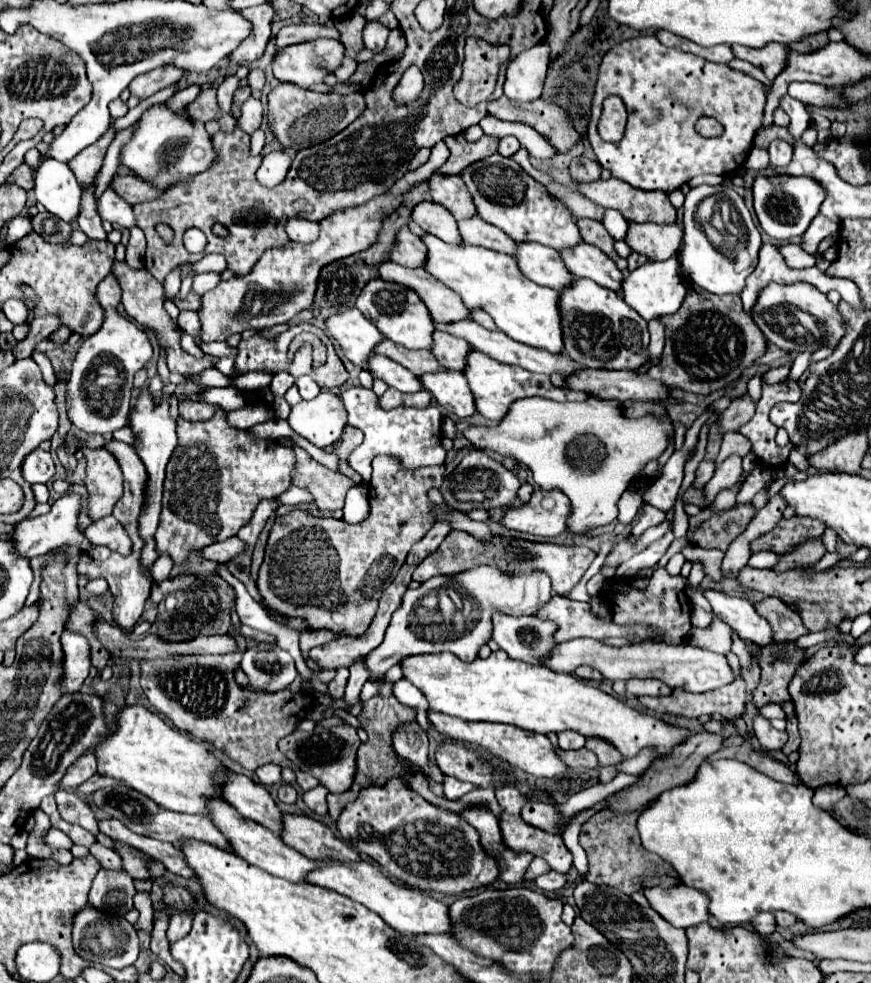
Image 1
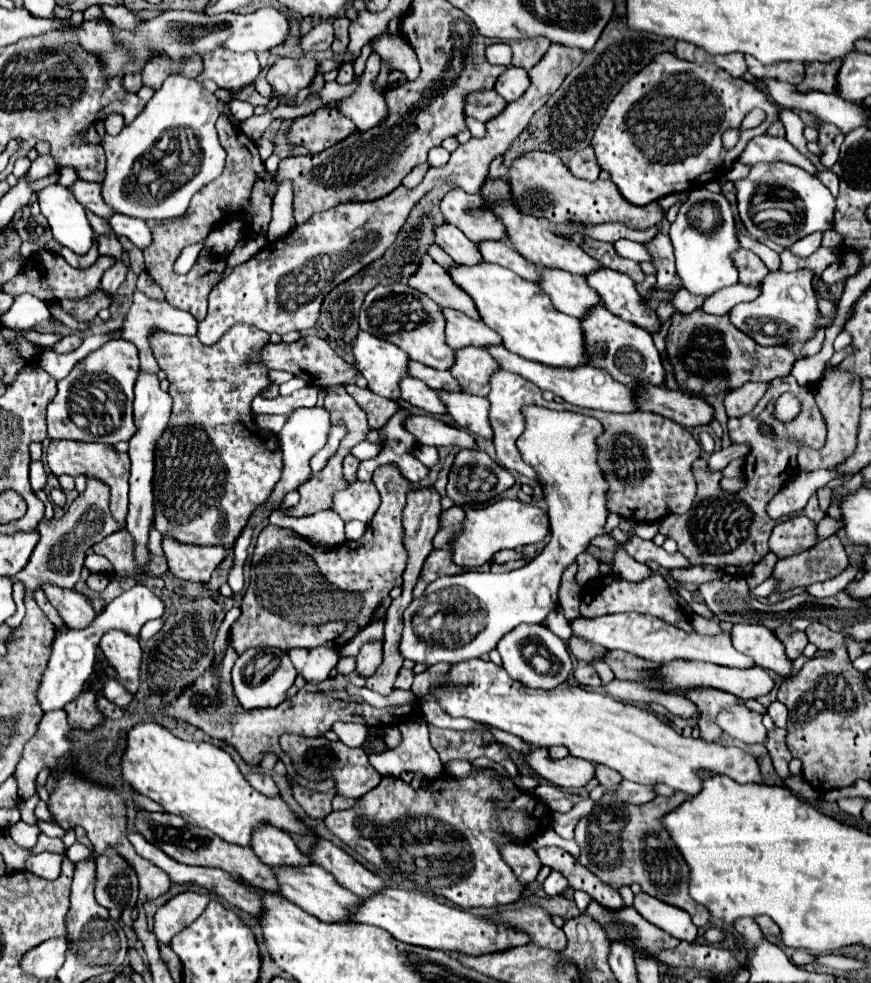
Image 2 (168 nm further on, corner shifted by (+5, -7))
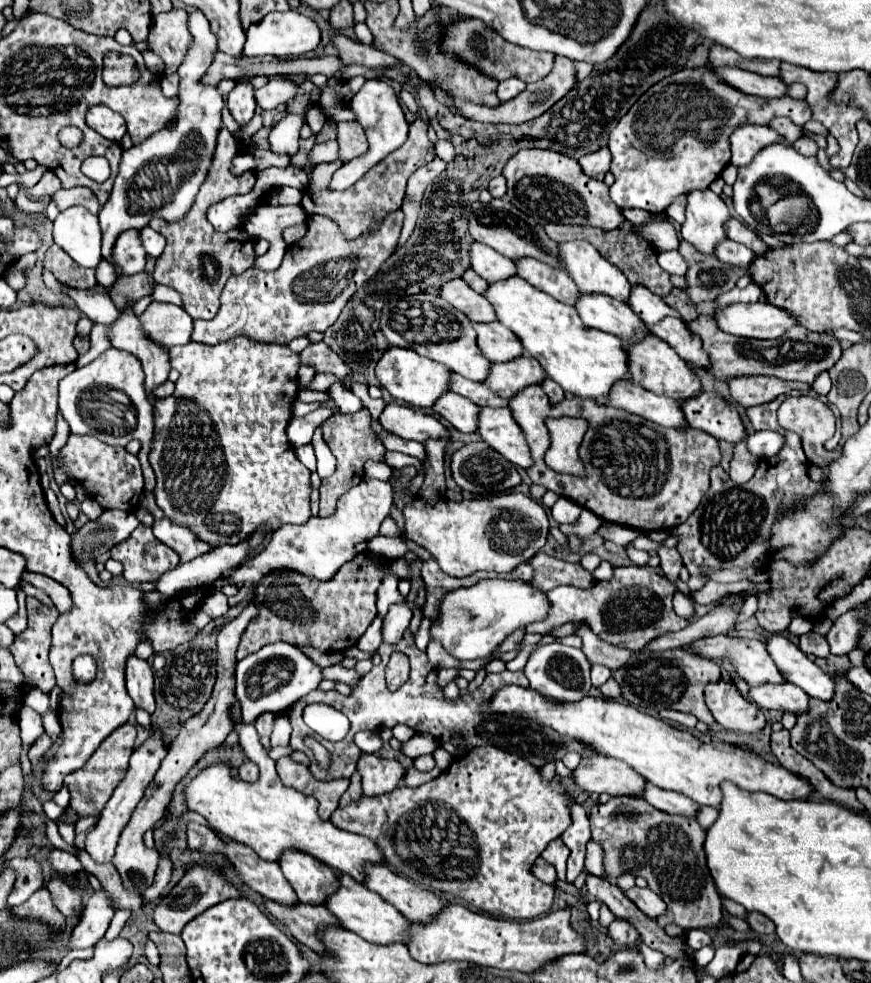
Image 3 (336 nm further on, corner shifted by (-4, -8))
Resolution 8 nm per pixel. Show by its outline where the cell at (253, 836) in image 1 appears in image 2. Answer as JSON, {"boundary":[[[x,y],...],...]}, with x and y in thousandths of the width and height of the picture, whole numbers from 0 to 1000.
{"boundary":[[[354,879],[354,881],[335,881],[335,883],[326,883],[326,881],[310,881],[310,885],[317,891],[317,897],[321,901],[321,907],[338,920],[342,920],[347,926],[351,926],[358,932],[365,932],[372,938],[386,938],[386,936],[402,936],[400,932],[400,924],[409,922],[413,916],[411,911],[406,911],[404,907],[400,907],[397,903],[393,903],[381,889],[377,889],[374,885],[370,885],[363,879]]]}

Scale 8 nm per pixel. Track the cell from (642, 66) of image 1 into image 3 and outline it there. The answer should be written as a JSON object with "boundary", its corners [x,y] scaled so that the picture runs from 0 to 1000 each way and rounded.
{"boundary":[[[809,68],[782,70],[736,97],[736,101],[722,111],[718,119],[713,119],[708,129],[701,133],[699,152],[704,156],[701,176],[706,178],[706,186],[699,190],[699,198],[708,211],[731,211],[759,217],[777,198],[786,198],[796,192],[809,192],[825,180],[825,176],[837,168],[837,137],[846,127],[881,127],[890,119],[906,119],[913,127],[922,129],[931,121],[931,109],[924,101],[860,99],[837,86],[828,86],[828,82],[823,82],[823,78],[819,78],[819,74],[814,74]]]}

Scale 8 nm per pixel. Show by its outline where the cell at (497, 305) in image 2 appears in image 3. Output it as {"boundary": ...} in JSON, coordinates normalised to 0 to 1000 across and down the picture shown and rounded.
{"boundary":[[[587,282],[584,286],[561,290],[557,302],[568,312],[573,329],[589,335],[594,343],[598,343],[603,357],[614,363],[630,384],[649,398],[672,406],[688,406],[697,404],[708,388],[724,386],[722,365],[715,349],[699,339],[674,333],[662,320],[660,312],[642,308],[633,300],[612,294],[612,290],[598,282]]]}

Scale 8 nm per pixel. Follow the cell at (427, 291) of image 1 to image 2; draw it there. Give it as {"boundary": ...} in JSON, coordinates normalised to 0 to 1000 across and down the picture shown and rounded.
{"boundary":[[[507,313],[512,326],[512,348],[517,354],[574,350],[574,342],[565,338],[553,326],[542,326],[519,313]]]}

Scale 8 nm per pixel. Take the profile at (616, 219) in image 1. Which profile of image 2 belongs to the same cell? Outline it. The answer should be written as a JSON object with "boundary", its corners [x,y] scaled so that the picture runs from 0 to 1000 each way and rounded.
{"boundary":[[[707,244],[705,246],[705,252],[707,252],[707,256],[712,258],[712,260],[716,260],[716,262],[723,262],[723,264],[728,264],[728,267],[744,267],[744,256],[742,256],[742,252],[737,250],[737,248],[732,248],[732,246],[726,246],[726,244]]]}

